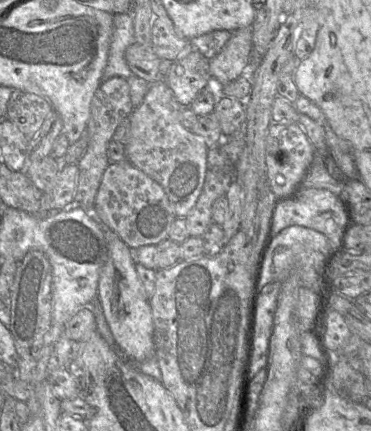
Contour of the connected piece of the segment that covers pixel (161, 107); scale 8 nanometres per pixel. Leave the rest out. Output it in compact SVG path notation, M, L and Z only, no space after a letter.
M165 79L153 82L140 106L129 115L130 130L125 143L127 161L156 181L165 191L176 218L185 218L196 204L206 177L208 147L203 140L181 122L182 106Z

